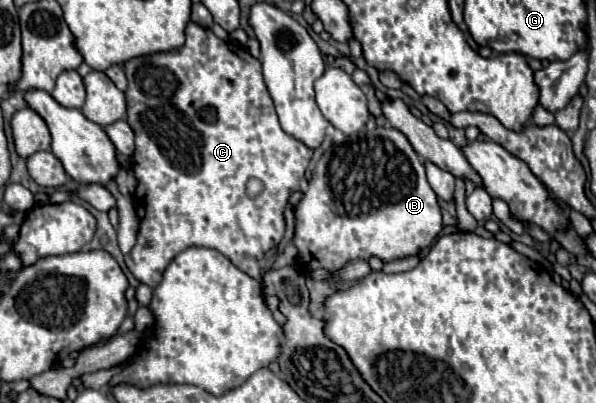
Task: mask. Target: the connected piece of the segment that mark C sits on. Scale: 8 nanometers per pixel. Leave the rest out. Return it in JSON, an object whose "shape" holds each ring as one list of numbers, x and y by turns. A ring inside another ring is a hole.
{"shape":[[193,22,187,26,185,36,185,46,177,52,133,58,123,66,129,80,125,92,127,122,135,132,133,172,139,180,137,192,133,194,139,234,137,244,125,256,125,264,139,282,155,288,167,264,181,250,205,246,219,250,239,270,261,280,265,252,275,248,285,236,283,208,289,190,299,188,313,150,281,128,257,58,241,44,223,42,209,28],[249,178,263,182,263,190,255,198,245,192]]}

